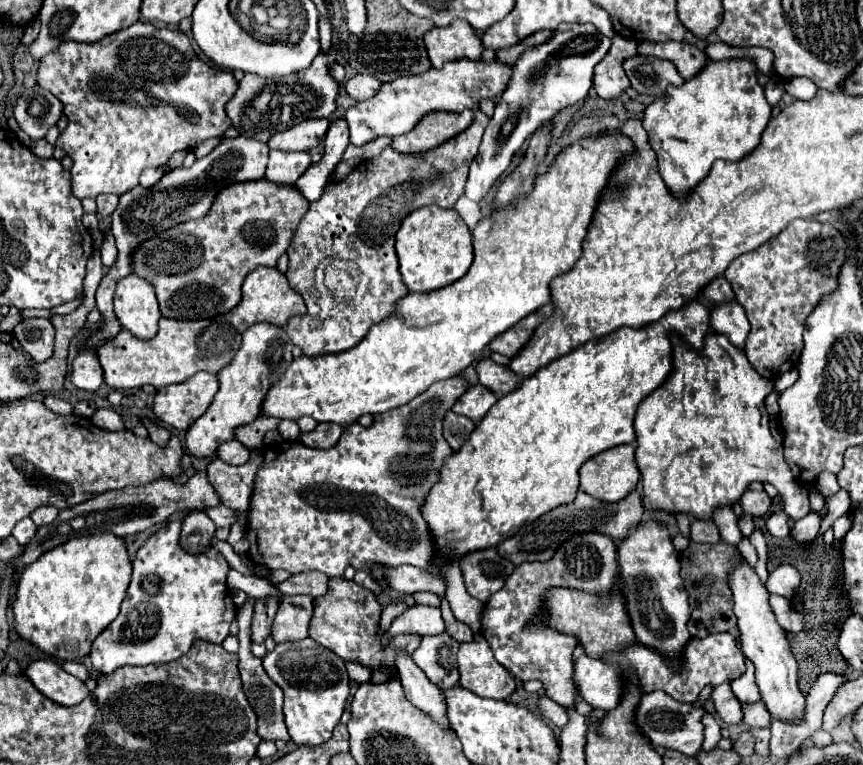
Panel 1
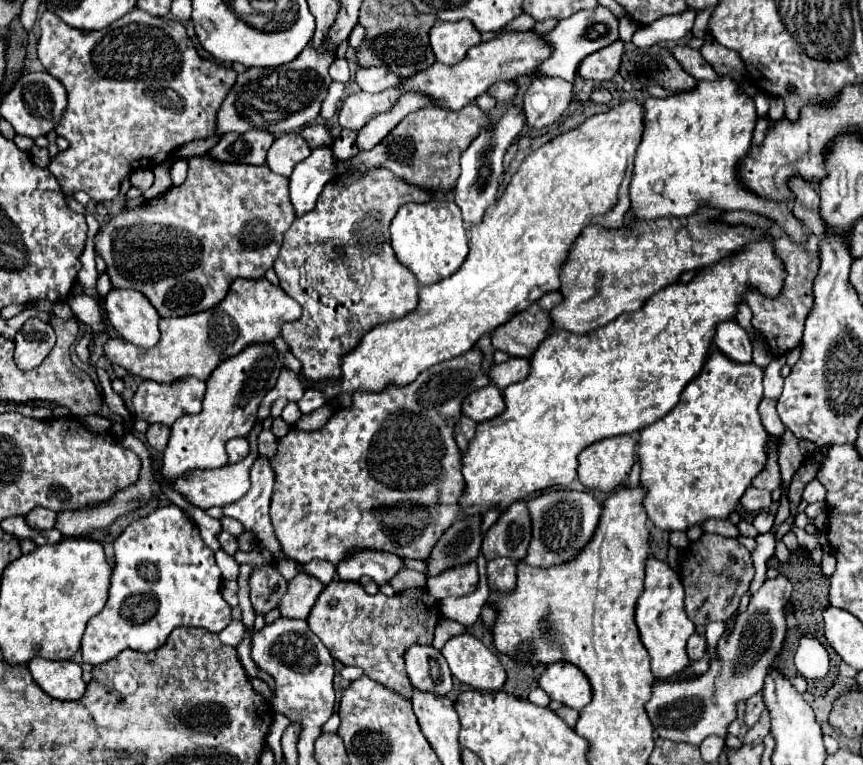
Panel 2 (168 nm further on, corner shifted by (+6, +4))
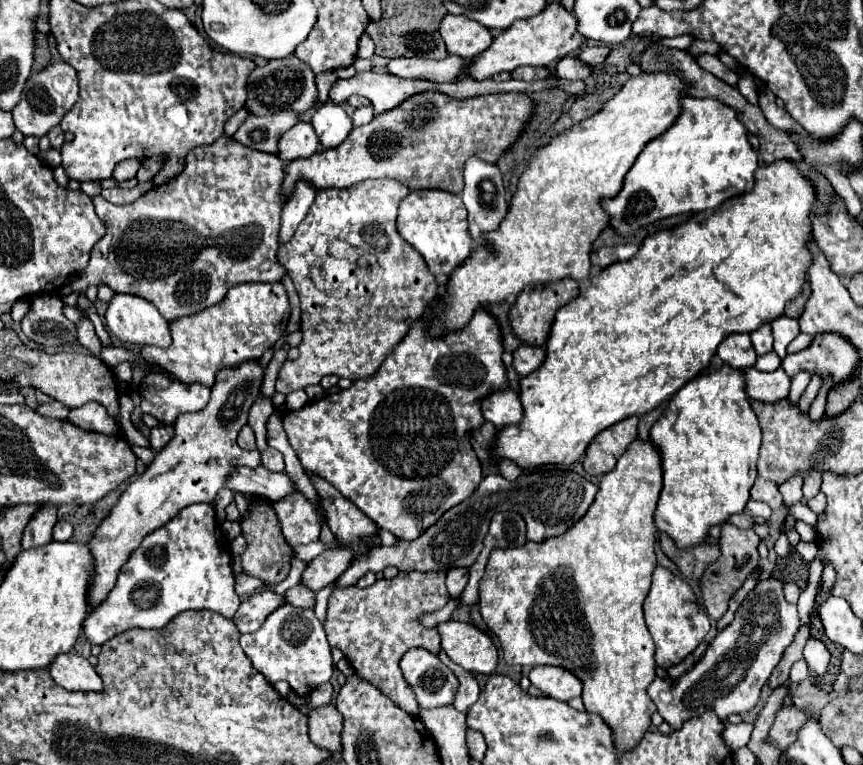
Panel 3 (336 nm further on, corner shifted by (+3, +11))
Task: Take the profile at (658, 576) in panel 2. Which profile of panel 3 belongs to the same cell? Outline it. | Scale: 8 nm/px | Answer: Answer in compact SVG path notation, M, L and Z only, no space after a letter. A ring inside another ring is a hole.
M657 566L653 572L653 584L643 602L643 612L645 612L647 628L657 648L655 662L659 668L665 670L679 664L685 656L689 656L705 640L711 628L707 614L701 614L701 604L697 604L691 586L661 566Z

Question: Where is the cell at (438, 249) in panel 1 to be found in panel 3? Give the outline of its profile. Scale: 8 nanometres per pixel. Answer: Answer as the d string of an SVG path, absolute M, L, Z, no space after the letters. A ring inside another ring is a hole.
M413 190L407 198L403 198L399 204L397 230L425 258L433 276L451 274L473 250L473 240L467 232L467 212L461 204L461 196L445 190Z

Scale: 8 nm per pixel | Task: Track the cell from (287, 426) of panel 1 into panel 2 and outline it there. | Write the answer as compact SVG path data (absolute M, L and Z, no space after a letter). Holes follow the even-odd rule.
M288 403L286 407L284 407L284 411L282 411L282 419L288 423L288 425L294 425L298 419L300 419L300 409L298 409L298 405L296 403Z

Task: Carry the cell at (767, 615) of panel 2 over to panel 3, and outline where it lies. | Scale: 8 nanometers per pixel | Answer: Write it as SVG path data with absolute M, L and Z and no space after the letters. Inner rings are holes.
M767 578L759 582L735 612L735 620L709 642L705 656L695 664L693 670L677 680L655 678L651 682L647 692L657 706L657 712L663 716L665 722L671 724L671 728L679 730L685 720L703 714L709 708L713 708L717 716L721 716L721 720L727 720L729 714L743 714L751 710L759 700L763 684L769 680L773 668L779 664L785 648L793 642L797 628L797 604L789 604L785 600L781 580ZM663 690L673 694L671 704L663 704L659 700L659 692Z

